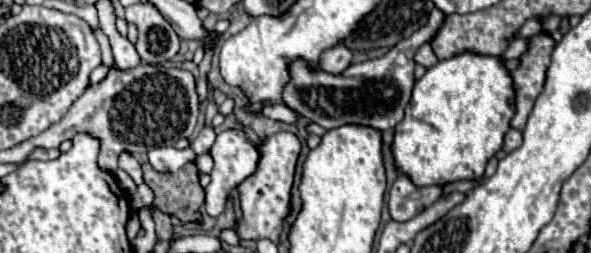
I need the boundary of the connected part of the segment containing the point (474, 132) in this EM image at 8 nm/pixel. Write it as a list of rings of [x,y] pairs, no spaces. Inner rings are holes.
[[[463,53],[445,61],[439,61],[435,67],[415,81],[413,97],[405,109],[403,121],[395,127],[391,153],[395,159],[395,169],[407,175],[417,187],[427,185],[447,185],[455,181],[481,179],[487,167],[487,161],[501,149],[503,135],[509,131],[509,121],[513,117],[513,89],[509,71],[503,67],[499,57],[483,57],[473,53]]]

